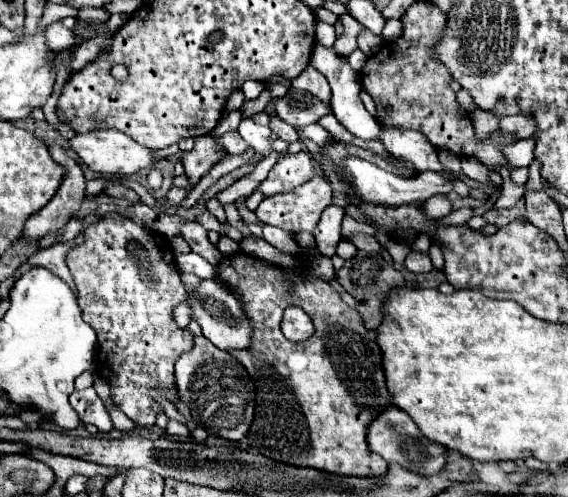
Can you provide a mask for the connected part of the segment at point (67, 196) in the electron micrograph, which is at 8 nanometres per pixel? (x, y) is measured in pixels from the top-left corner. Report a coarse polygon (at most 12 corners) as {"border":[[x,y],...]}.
{"border":[[58,143],[52,159],[66,169],[50,203],[30,215],[22,237],[42,239],[82,205],[82,169]]}

